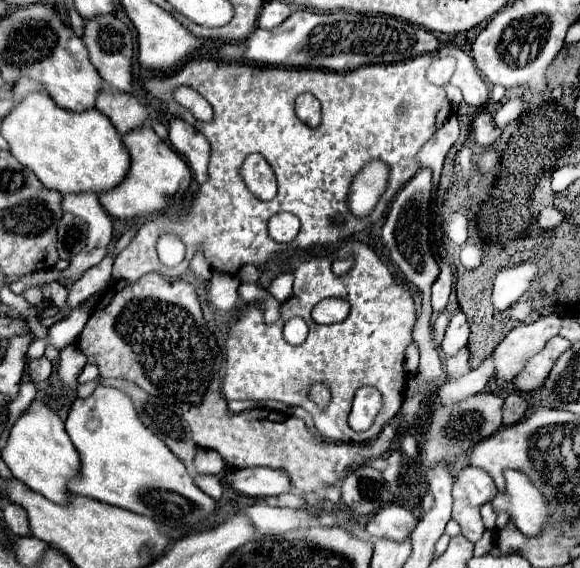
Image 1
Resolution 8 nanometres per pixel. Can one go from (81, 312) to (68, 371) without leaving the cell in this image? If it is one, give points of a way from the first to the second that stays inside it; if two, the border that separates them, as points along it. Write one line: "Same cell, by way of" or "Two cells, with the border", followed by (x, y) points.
Two cells, with the border (60, 350), (67, 347), (67, 345), (75, 343)

